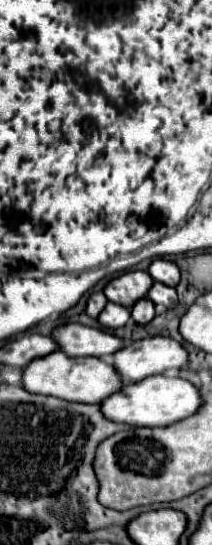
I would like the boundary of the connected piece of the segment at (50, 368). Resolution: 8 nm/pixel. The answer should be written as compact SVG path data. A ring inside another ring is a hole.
M55 350L47 356L35 358L31 364L23 368L21 386L31 394L47 394L47 396L55 396L55 398L71 400L71 402L99 404L101 400L105 400L105 396L119 390L123 382L119 374L115 372L115 368L101 358L91 358L91 356L69 358L61 350Z

